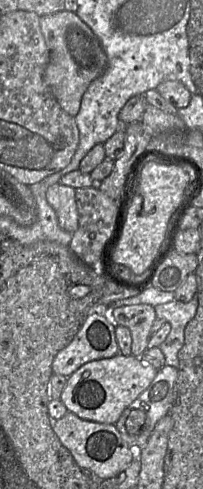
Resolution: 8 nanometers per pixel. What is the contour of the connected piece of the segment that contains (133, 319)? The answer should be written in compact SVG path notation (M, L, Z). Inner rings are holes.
M148 304L113 307L109 310L109 318L115 326L120 325L129 329L132 355L141 359L148 348L150 329L156 319L154 307Z

